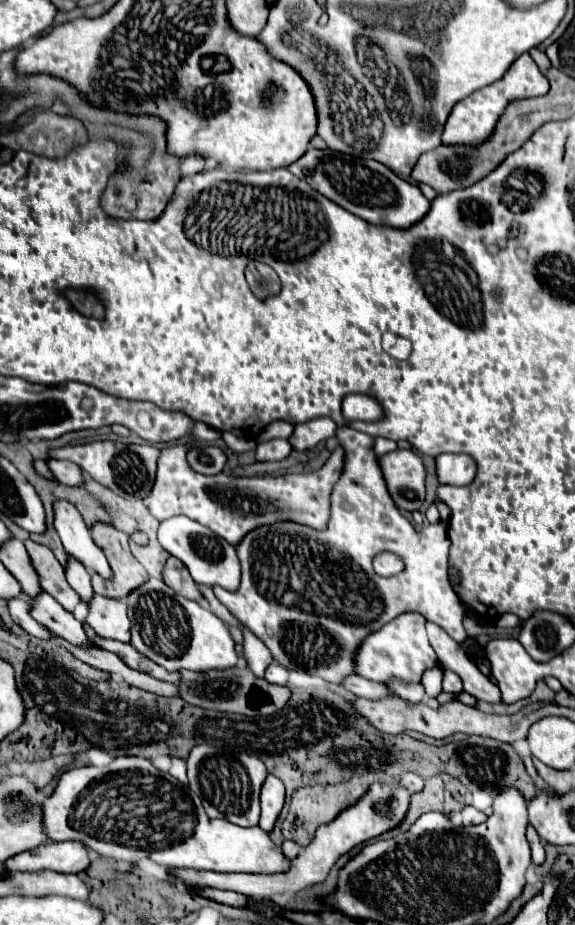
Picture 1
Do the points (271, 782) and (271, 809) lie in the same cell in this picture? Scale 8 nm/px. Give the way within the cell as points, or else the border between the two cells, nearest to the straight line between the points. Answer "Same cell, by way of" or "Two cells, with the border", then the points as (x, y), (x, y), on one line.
Same cell, by way of (273, 810)

